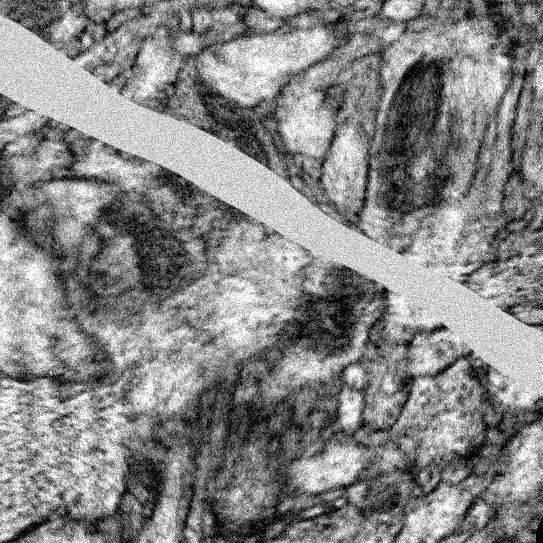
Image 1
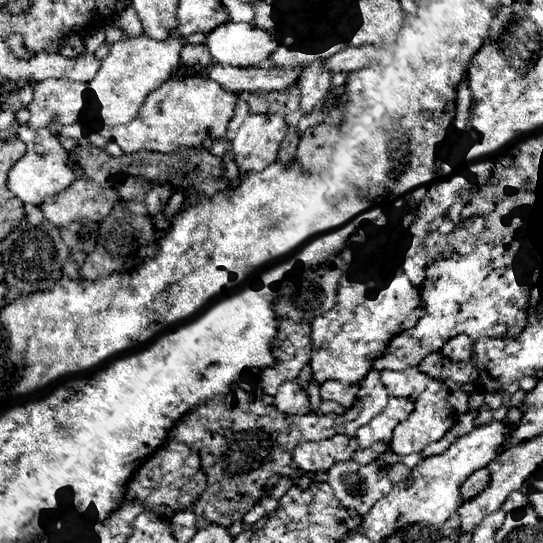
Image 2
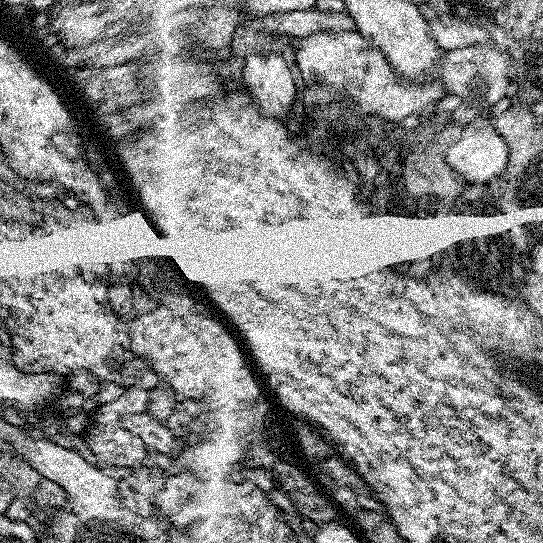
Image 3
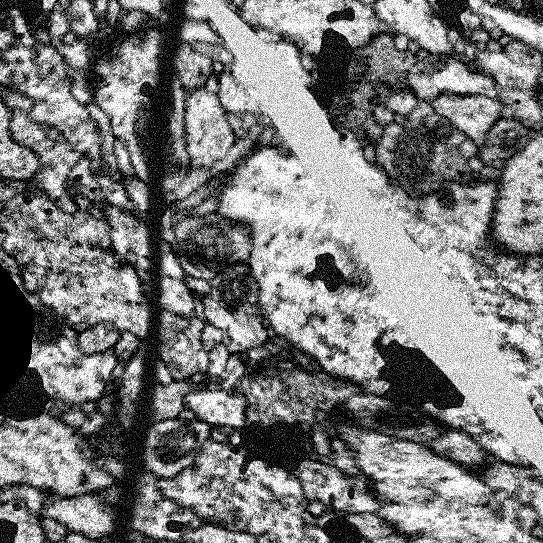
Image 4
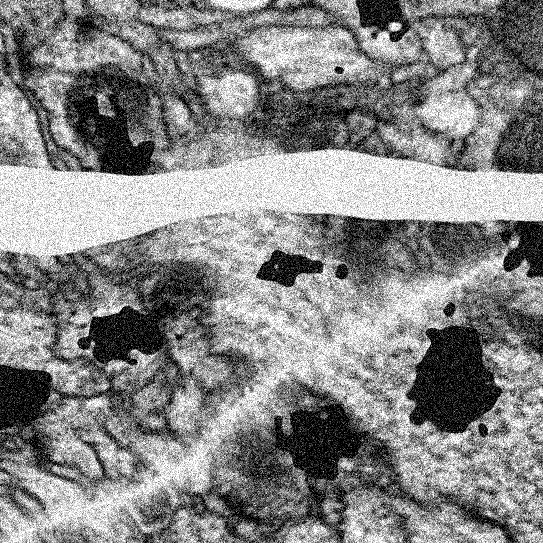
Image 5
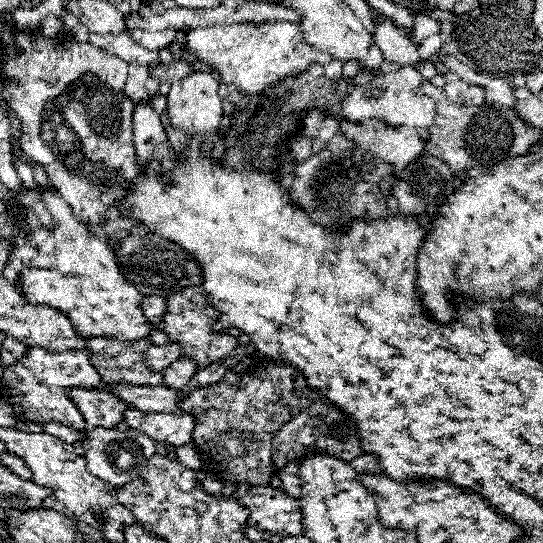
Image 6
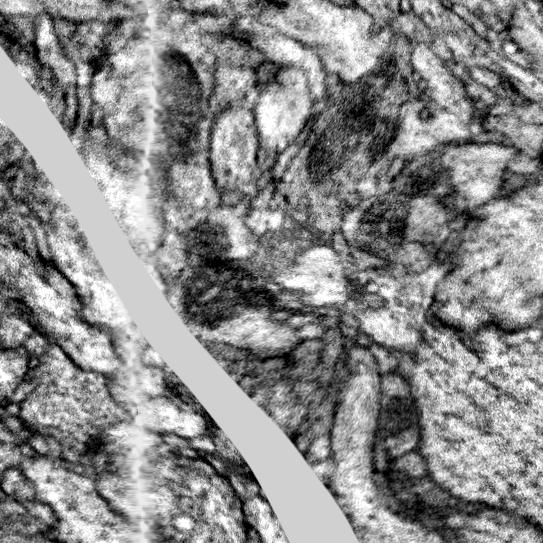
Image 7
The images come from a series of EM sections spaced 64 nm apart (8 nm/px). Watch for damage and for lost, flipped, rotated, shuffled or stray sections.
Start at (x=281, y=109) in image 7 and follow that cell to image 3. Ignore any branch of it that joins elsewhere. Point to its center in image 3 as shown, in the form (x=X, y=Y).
(x=269, y=75)

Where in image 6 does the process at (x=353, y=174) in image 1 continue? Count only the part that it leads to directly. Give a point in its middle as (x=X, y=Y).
(x=150, y=140)

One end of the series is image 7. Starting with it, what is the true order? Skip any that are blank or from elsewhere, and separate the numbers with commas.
7, 1, 4, 6, 5, 2, 3

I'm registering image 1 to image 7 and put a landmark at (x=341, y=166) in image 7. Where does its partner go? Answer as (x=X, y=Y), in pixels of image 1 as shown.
(x=214, y=207)

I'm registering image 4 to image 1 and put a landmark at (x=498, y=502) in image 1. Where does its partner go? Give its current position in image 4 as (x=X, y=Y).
(x=102, y=497)

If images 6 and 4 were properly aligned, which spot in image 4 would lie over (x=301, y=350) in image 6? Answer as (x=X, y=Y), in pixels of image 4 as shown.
(x=319, y=350)

